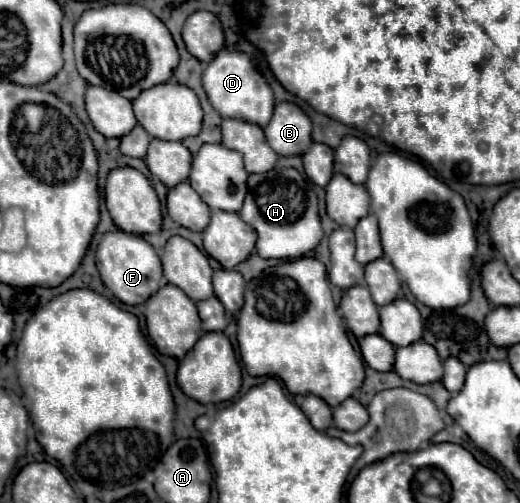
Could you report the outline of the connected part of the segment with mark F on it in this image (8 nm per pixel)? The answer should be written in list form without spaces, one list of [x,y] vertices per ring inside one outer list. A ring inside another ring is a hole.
[[[107,232],[97,248],[97,270],[103,284],[125,304],[143,304],[151,298],[163,284],[161,260],[153,246],[137,234],[127,232]]]

